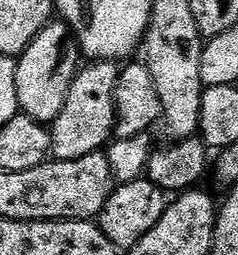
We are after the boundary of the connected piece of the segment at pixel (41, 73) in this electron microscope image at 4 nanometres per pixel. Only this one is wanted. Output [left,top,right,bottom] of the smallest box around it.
[16,21,78,125]

